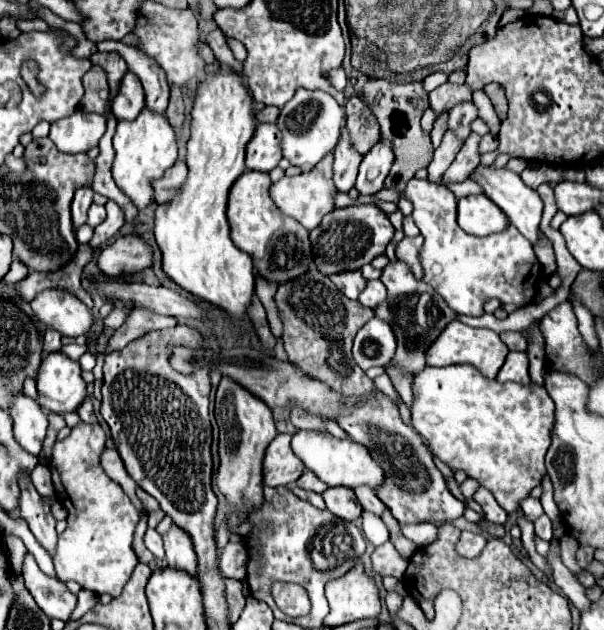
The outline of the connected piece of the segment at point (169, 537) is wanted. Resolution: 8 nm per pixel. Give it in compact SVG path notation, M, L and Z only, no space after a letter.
M172 526L164 534L164 548L166 548L166 560L170 568L184 570L190 576L196 576L196 554L190 536L184 530Z

